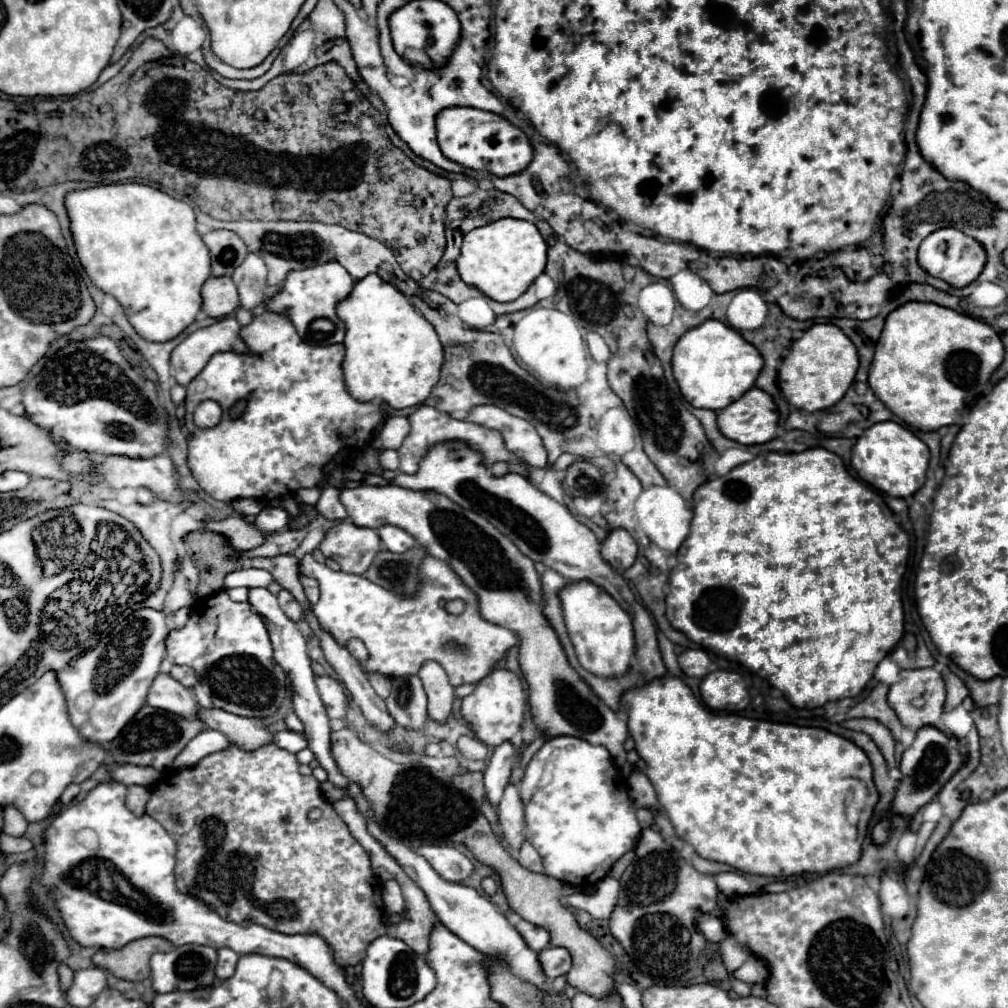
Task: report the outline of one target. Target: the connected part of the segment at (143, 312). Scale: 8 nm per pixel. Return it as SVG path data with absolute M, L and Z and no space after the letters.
M107 184L67 194L65 206L71 218L71 232L81 266L91 282L117 298L129 324L139 336L151 342L173 340L199 314L203 306L201 288L211 276L211 256L195 230L195 212L189 204L145 184Z

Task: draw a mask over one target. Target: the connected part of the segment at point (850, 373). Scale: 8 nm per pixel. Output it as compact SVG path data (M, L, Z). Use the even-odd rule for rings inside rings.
M813 324L799 340L791 344L789 354L783 358L777 376L779 390L783 392L785 400L799 410L827 410L845 396L855 378L857 366L857 348L835 324Z

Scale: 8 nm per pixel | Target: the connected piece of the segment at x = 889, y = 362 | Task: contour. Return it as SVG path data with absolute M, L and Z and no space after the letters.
M907 302L885 320L869 368L869 386L905 424L931 432L959 422L967 396L983 392L1003 354L1003 344L987 322L933 302Z

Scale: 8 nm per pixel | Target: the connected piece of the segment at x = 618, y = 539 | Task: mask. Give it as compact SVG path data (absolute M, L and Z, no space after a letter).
M611 530L601 546L601 556L617 572L625 572L637 558L637 544L627 530Z

